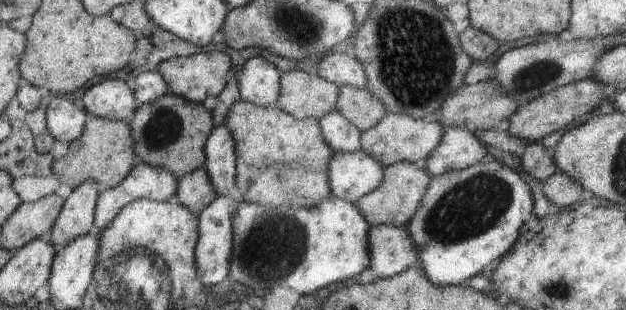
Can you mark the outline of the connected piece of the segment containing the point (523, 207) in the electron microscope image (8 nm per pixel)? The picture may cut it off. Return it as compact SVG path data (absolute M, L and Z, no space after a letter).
M496 160L478 162L460 171L433 176L420 201L417 213L407 226L370 227L369 245L372 261L368 269L379 279L384 279L394 277L417 265L431 284L460 285L464 279L470 279L476 273L480 274L484 271L484 267L492 267L498 261L498 257L502 257L512 247L522 225L533 215L531 203L532 198L527 183L509 167Z

